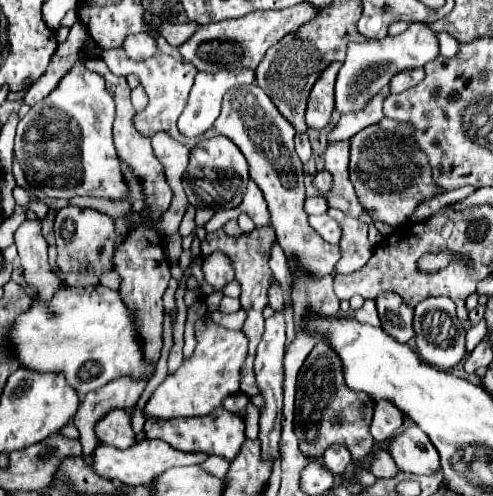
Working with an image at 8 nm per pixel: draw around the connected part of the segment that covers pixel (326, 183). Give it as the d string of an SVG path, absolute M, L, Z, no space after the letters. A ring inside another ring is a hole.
M328 171L318 173L316 179L314 179L314 185L316 185L316 189L318 189L320 193L330 191L330 189L332 189L332 175L328 175Z

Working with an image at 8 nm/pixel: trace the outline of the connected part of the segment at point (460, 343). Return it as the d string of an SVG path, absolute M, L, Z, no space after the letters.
M430 297L420 301L414 307L414 333L416 333L416 349L422 361L432 367L440 367L444 371L456 367L466 357L466 329L456 317L456 307L452 299L446 297Z

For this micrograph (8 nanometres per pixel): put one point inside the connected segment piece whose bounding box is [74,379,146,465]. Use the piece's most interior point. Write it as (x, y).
(121, 394)

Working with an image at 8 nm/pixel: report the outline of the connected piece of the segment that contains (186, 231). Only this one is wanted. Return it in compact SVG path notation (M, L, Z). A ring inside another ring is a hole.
M192 205L186 209L186 215L184 215L182 225L180 225L180 231L178 231L182 237L184 237L184 235L190 235L192 229L196 227L196 225L194 225L194 211L196 211L196 209L194 209Z

